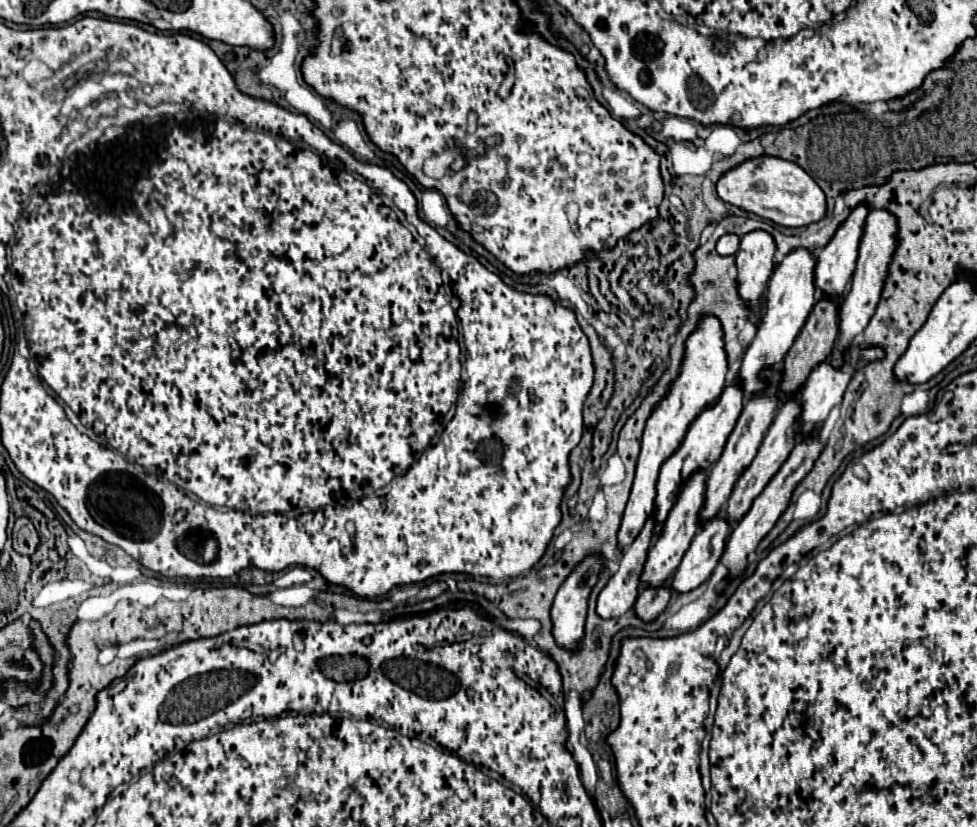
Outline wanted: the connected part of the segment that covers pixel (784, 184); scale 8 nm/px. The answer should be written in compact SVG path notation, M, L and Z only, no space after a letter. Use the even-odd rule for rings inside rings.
M772 156L746 160L738 168L726 172L718 180L718 196L740 210L752 212L764 220L772 220L784 228L810 226L826 216L826 194L822 188L798 164Z

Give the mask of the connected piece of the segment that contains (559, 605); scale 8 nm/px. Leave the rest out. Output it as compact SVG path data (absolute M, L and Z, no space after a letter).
M586 558L586 562L582 562L582 566L578 566L578 570L574 570L566 582L560 586L552 610L550 610L550 618L552 618L552 634L554 640L558 642L558 646L566 648L566 650L578 650L584 638L584 620L586 620L586 604L588 604L588 596L590 590L594 586L594 582L598 580L598 558Z

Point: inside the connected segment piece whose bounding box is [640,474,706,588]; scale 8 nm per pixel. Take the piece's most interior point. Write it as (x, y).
(663, 558)

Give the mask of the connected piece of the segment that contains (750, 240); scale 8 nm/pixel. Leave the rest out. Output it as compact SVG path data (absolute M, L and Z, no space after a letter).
M762 230L746 234L740 242L740 250L736 256L736 280L740 286L740 296L750 304L750 308L760 308L764 302L766 282L770 280L774 270L774 252L774 238L770 238L770 234Z

